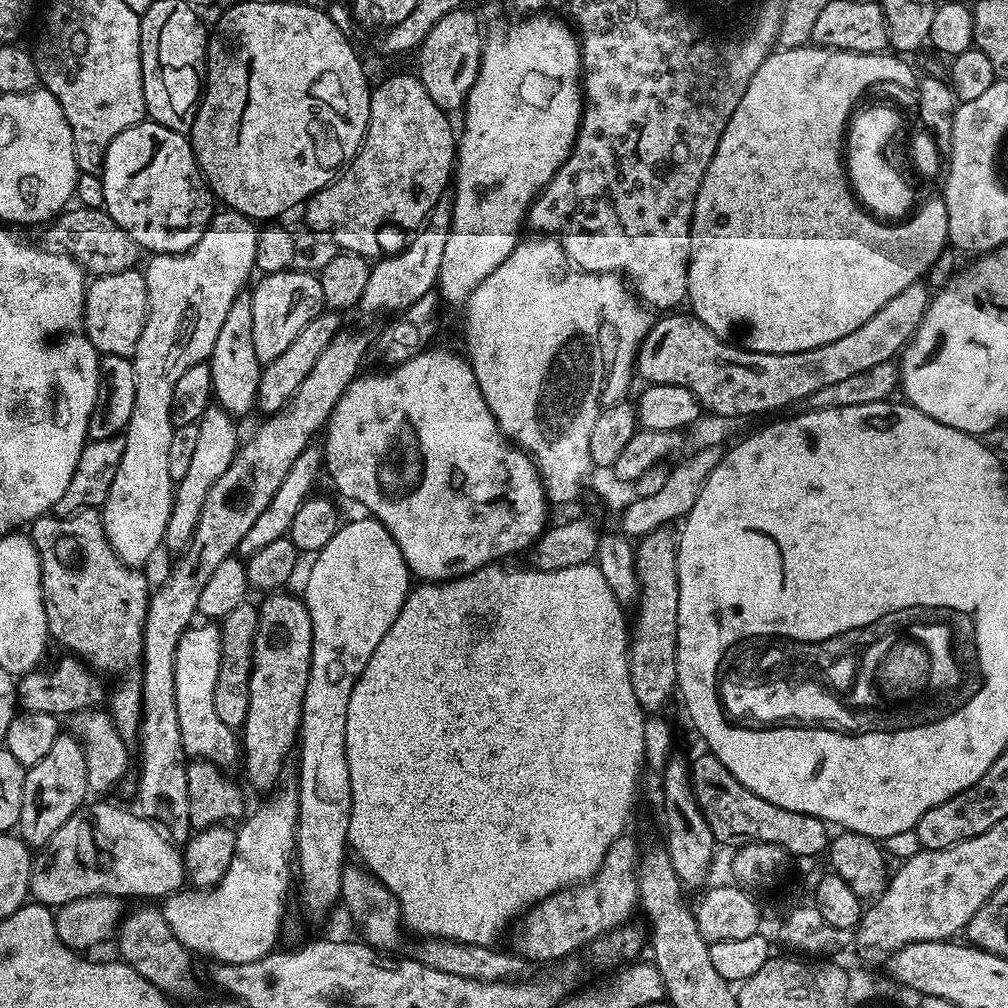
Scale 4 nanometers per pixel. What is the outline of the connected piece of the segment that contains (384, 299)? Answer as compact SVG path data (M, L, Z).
M448 194L441 196L440 201L433 206L426 223L400 251L385 255L372 264L366 290L358 305L359 311L364 311L368 316L376 316L379 312L399 314L414 302L418 302L422 294L437 287L442 270L442 253L446 251L446 238L452 229L452 199Z

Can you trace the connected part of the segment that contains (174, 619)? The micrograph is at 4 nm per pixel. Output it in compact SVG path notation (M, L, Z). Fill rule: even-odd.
M341 330L318 354L318 362L306 374L306 378L298 386L295 396L288 401L286 407L267 417L268 420L248 441L239 445L236 456L230 462L226 474L210 486L210 494L206 494L206 502L202 505L202 514L198 518L198 526L194 530L194 538L184 549L180 560L172 568L172 573L164 580L164 585L160 589L153 591L148 597L148 613L144 623L144 658L142 661L142 673L140 681L140 730L138 741L140 740L140 781L136 784L136 805L135 811L143 816L145 820L155 822L163 826L170 833L171 839L176 842L184 842L189 839L190 825L188 823L188 787L186 786L186 770L189 761L184 754L182 746L182 734L178 726L178 708L174 706L174 658L178 650L178 642L182 634L197 619L198 616L198 597L202 594L202 589L206 587L206 582L214 574L214 569L239 549L242 538L246 538L246 530L254 526L254 521L258 519L258 514L270 506L270 498L278 492L278 486L286 479L286 474L290 474L290 466L294 466L294 458L302 454L315 440L316 435L325 431L326 425L338 398L350 386L350 382L361 375L362 368L360 363L364 360L364 355L370 352L370 336L364 332L348 332Z

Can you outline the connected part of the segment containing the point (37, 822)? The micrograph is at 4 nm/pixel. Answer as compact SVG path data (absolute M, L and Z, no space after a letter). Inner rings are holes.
M62 734L54 738L54 746L42 758L42 762L31 765L24 773L24 789L22 790L22 814L18 825L18 835L25 844L39 850L48 843L49 838L66 822L66 818L79 810L89 795L86 778L86 758L84 747L75 735Z

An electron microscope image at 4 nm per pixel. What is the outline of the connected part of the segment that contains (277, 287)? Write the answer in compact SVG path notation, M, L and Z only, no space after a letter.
M289 270L261 275L259 279L255 281L256 289L250 292L254 306L254 354L258 354L261 365L265 365L287 350L290 342L294 342L325 307L319 275Z

